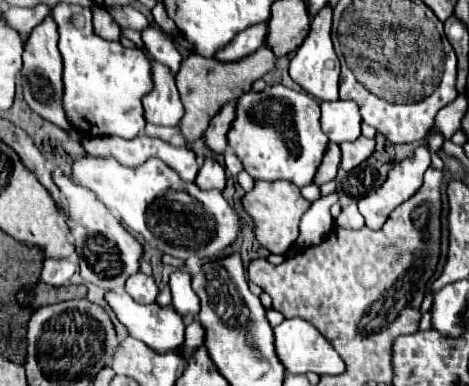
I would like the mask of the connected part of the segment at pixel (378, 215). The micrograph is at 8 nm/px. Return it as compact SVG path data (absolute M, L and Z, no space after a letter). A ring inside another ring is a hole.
M419 145L415 153L417 153L415 157L409 157L397 163L389 171L387 181L375 193L359 201L359 211L365 217L365 225L371 227L373 231L381 229L389 213L395 207L399 207L403 201L413 197L421 187L423 173L427 171L431 157L429 157L427 145Z

